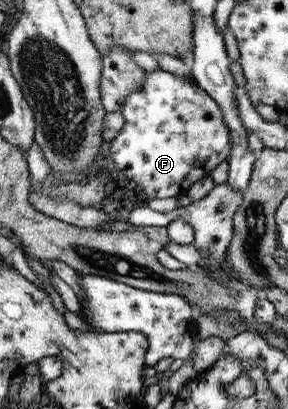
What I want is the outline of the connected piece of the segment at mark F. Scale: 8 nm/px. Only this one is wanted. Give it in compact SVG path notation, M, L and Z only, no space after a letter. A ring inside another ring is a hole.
M159 68L151 73L145 72L143 82L143 86L126 98L120 110L124 116L124 125L121 132L110 141L111 147L108 148L115 162L112 170L118 172L120 178L126 177L136 182L143 201L186 194L192 184L209 177L220 162L228 160L233 140L231 129L218 101L213 100L191 77L177 77L177 74Z

